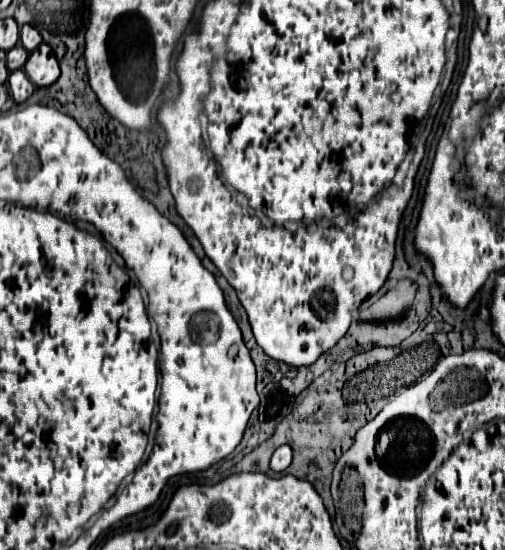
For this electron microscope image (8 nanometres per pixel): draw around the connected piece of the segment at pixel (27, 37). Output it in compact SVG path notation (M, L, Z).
M25 24L25 26L21 28L19 38L21 38L21 44L25 46L25 50L29 50L29 52L33 52L33 50L41 44L39 32L37 32L33 26L29 26L29 24Z

